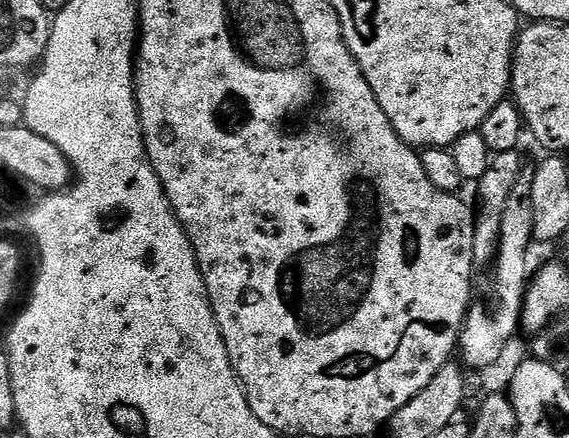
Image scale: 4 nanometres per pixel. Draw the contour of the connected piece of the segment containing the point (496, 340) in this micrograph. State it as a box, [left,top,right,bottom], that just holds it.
[459,199,535,370]

